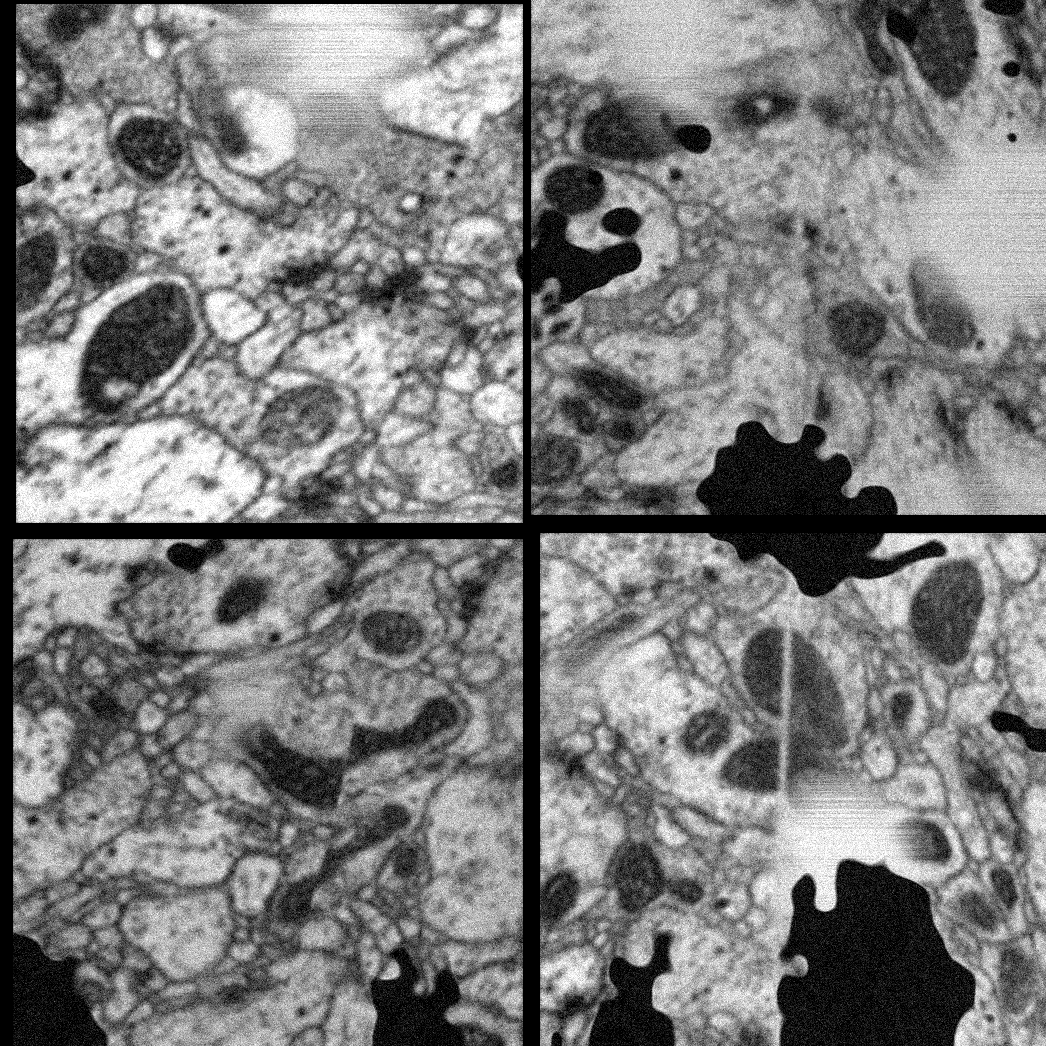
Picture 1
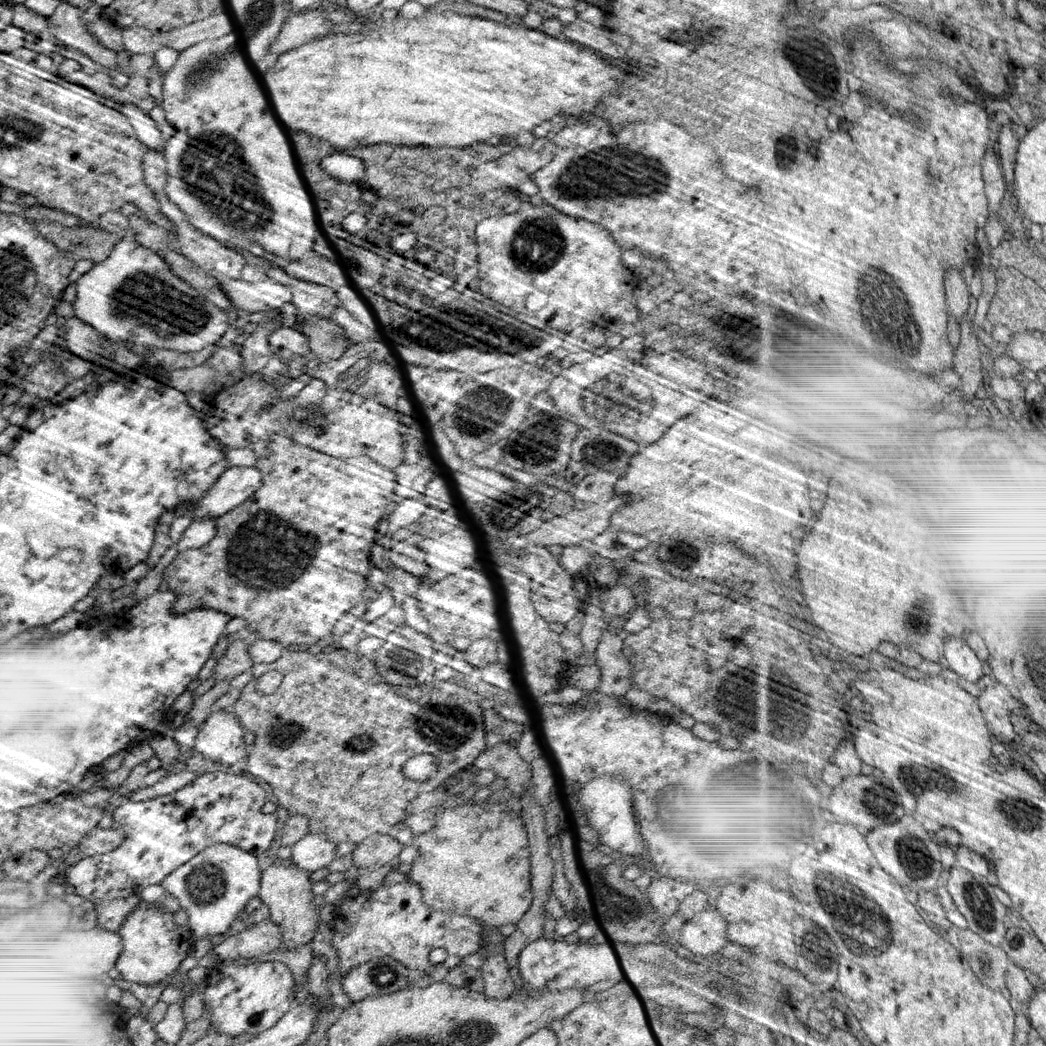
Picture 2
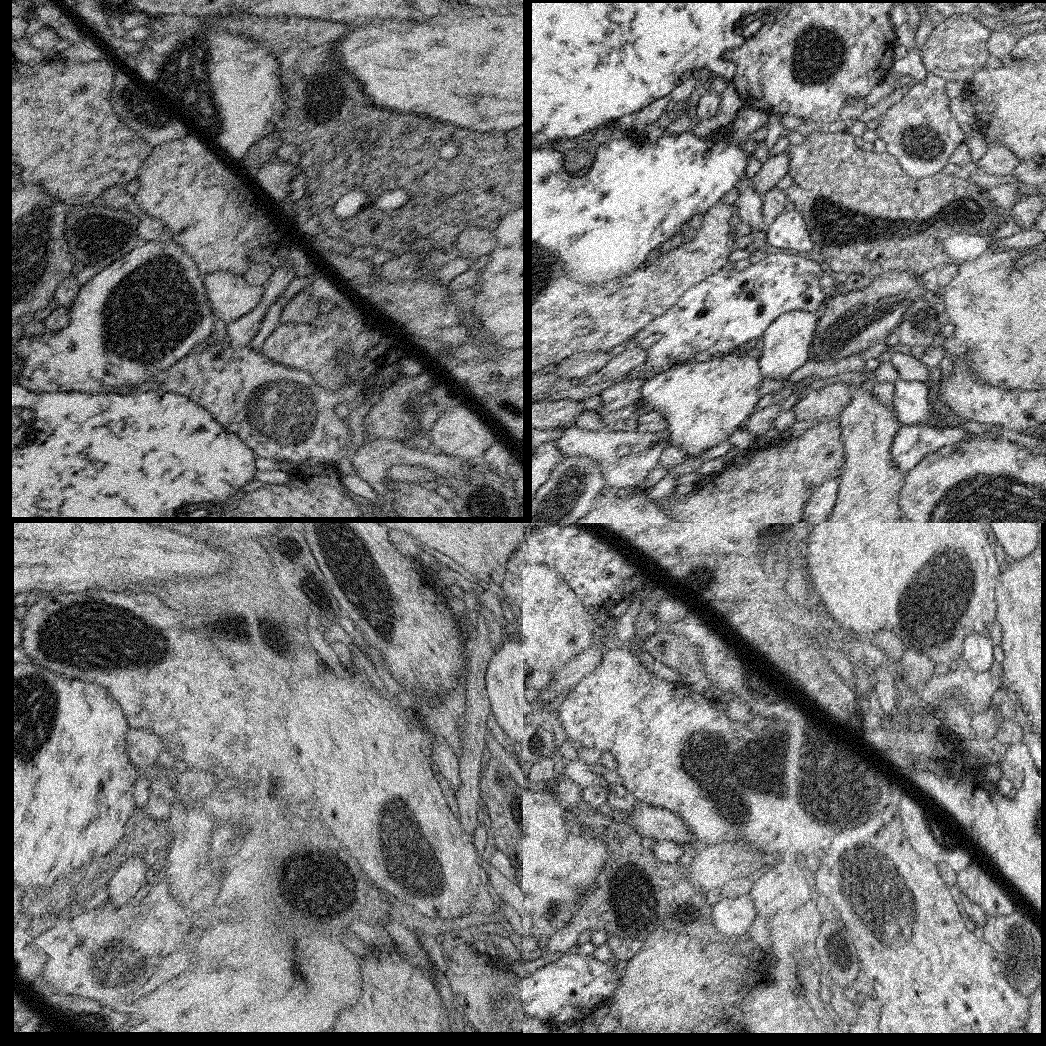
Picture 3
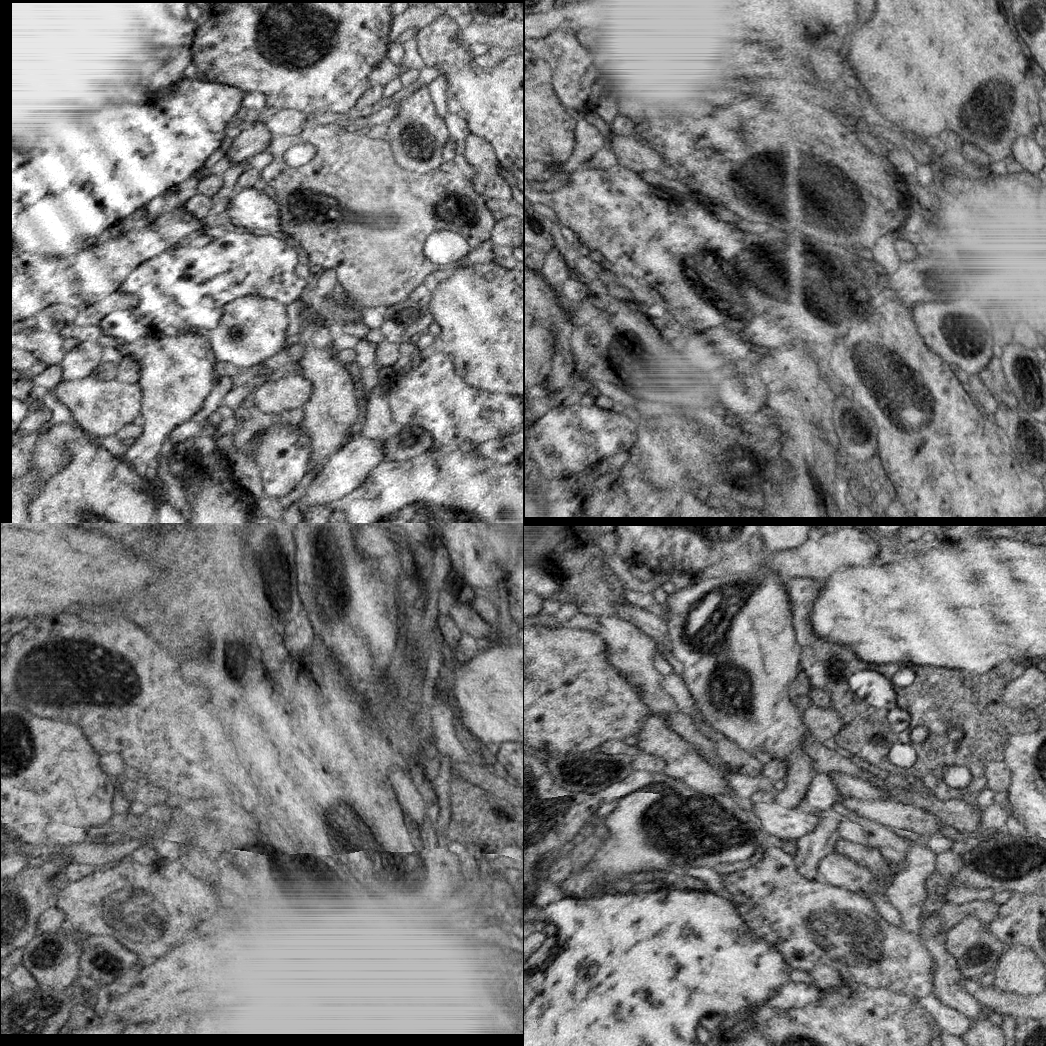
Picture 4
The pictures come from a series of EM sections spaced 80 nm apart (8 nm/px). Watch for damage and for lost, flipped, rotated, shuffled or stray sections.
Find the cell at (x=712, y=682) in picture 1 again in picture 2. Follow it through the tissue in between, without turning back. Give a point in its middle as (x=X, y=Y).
(x=615, y=679)

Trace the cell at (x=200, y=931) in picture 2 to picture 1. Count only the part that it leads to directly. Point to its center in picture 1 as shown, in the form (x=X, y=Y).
(x=255, y=877)

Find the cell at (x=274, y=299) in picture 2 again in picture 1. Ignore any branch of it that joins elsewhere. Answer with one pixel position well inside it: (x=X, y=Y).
(x=232, y=320)

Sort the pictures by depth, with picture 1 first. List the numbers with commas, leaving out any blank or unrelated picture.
1, 3, 4, 2

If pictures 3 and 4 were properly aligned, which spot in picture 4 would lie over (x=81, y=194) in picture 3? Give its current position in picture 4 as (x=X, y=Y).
(x=574, y=740)

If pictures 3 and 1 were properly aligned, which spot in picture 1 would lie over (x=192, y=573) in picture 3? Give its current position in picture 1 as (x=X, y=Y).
(x=747, y=52)

